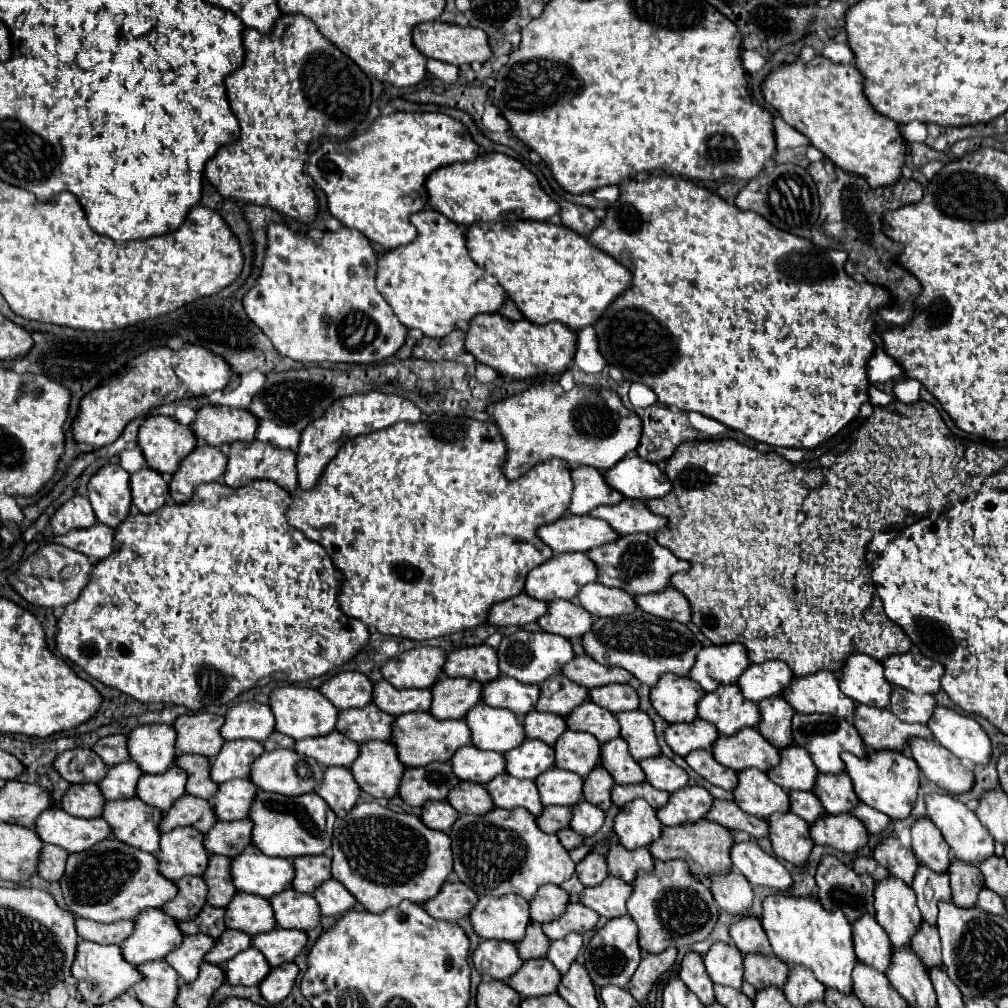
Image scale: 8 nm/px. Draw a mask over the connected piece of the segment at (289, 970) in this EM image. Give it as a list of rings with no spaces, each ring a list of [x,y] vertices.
[[[281,964],[279,968],[273,968],[269,972],[267,980],[263,980],[259,990],[261,990],[261,994],[267,1002],[279,1004],[291,994],[297,976],[299,976],[299,966],[297,964]]]

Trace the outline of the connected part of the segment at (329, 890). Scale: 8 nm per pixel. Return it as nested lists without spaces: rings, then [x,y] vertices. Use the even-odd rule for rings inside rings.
[[[327,880],[315,890],[313,896],[319,902],[323,916],[343,916],[357,904],[355,896],[337,880]]]

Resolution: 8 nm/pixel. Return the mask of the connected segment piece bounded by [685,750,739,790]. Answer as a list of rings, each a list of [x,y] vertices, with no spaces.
[[[695,750],[689,756],[685,756],[685,760],[699,776],[703,776],[707,782],[715,786],[721,786],[725,790],[735,790],[735,786],[739,784],[737,772],[721,766],[711,750]]]

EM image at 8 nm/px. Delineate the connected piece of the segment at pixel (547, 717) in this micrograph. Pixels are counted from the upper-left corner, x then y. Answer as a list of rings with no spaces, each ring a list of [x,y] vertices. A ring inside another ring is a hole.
[[[529,712],[523,720],[523,726],[527,728],[527,738],[537,738],[549,746],[553,746],[559,736],[567,730],[565,718],[559,714],[545,714],[545,712]]]

